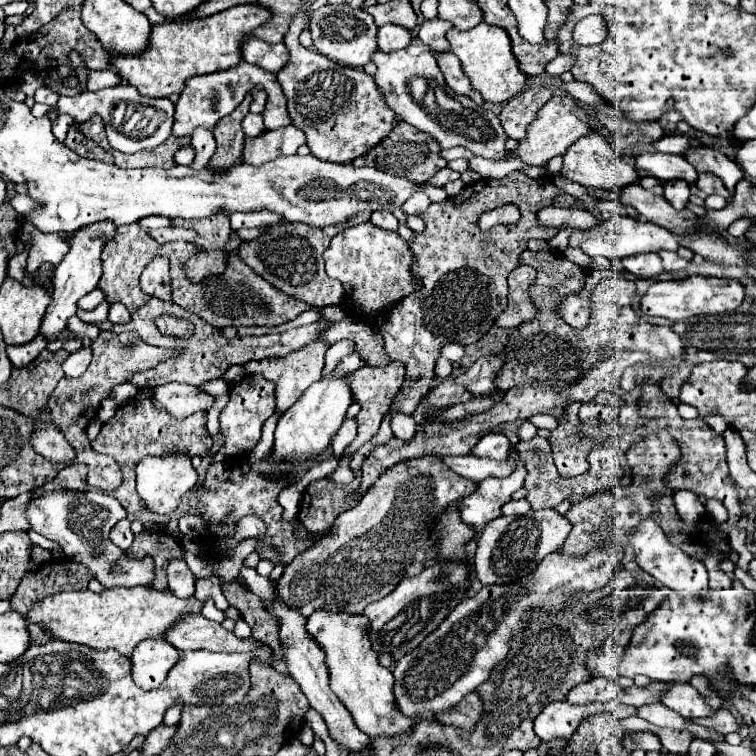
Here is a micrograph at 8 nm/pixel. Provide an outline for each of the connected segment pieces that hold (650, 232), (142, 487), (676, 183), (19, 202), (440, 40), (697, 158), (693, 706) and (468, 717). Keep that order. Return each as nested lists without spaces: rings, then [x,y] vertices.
[[[612,217],[612,219],[604,219],[598,227],[590,229],[590,231],[578,231],[570,237],[570,245],[572,247],[580,247],[588,257],[608,257],[612,259],[624,259],[630,255],[640,255],[640,253],[656,253],[660,249],[666,251],[676,251],[680,245],[676,243],[676,239],[672,239],[672,235],[668,235],[668,231],[664,231],[662,227],[656,227],[654,223],[642,221],[642,219],[632,219],[632,217]]]
[[[180,453],[166,457],[146,457],[136,465],[136,489],[144,501],[144,509],[160,515],[170,515],[178,505],[184,493],[188,493],[198,481],[198,473],[192,467],[190,459]]]
[[[682,179],[668,181],[668,183],[664,183],[664,197],[668,199],[668,203],[674,209],[682,211],[688,205],[688,199],[690,199],[690,185],[684,183]]]
[[[16,193],[16,195],[10,199],[10,205],[12,205],[12,207],[16,209],[16,213],[20,213],[20,215],[32,211],[32,207],[34,207],[32,199],[28,199],[28,195],[24,195],[24,193]]]
[[[436,17],[436,19],[426,19],[420,25],[420,33],[418,37],[422,39],[422,43],[426,43],[432,51],[446,51],[448,49],[448,41],[446,41],[446,31],[452,27],[452,23]]]
[[[700,147],[700,151],[692,151],[692,155],[684,157],[696,167],[698,173],[714,173],[720,177],[730,191],[734,191],[736,183],[744,179],[744,171],[714,147]]]
[[[672,683],[660,695],[660,703],[664,703],[668,709],[676,711],[678,715],[682,715],[686,719],[714,715],[714,711],[708,709],[704,699],[698,695],[698,691],[690,683]]]
[[[476,693],[466,695],[458,705],[450,707],[448,711],[440,711],[434,717],[444,725],[458,725],[458,727],[472,727],[476,721],[480,721],[482,715],[482,703]]]

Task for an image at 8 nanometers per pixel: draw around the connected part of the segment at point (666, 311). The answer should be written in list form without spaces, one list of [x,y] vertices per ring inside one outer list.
[[[691,276],[683,280],[658,281],[654,283],[646,295],[640,301],[642,313],[644,315],[654,315],[654,317],[664,317],[668,321],[686,321],[690,317],[698,315],[720,315],[720,313],[730,313],[736,311],[744,299],[744,291],[738,291],[740,287],[736,281],[726,281],[726,279],[708,278],[703,276]]]

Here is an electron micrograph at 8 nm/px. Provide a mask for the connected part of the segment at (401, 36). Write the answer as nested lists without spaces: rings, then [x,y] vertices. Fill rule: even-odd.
[[[382,25],[378,29],[378,49],[380,51],[398,51],[408,47],[410,31],[402,25]]]

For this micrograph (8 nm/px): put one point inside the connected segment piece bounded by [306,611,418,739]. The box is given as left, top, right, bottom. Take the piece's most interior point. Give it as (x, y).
(365, 687)

